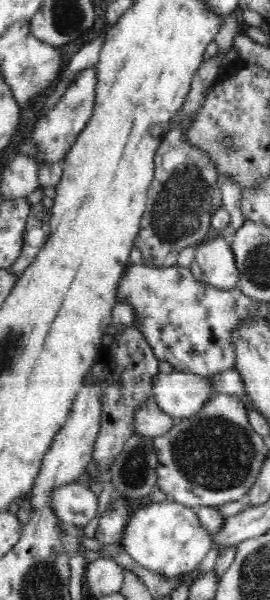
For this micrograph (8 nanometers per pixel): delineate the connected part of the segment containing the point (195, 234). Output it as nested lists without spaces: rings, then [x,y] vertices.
[[[188,115],[179,126],[169,129],[162,137],[154,155],[154,179],[149,185],[148,201],[140,219],[135,248],[142,252],[141,264],[148,267],[172,267],[186,247],[202,244],[210,233],[214,211],[222,204],[218,188],[218,168],[204,151],[188,142],[186,131],[197,115]]]

